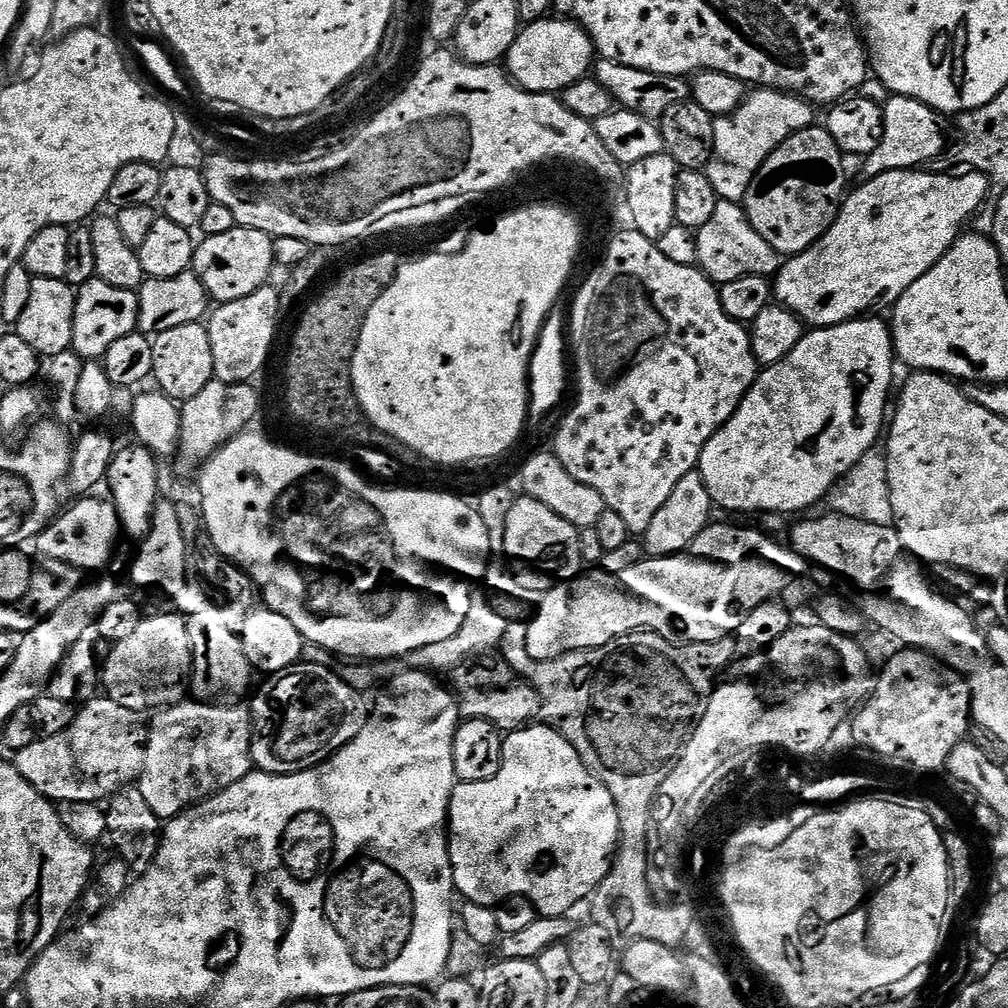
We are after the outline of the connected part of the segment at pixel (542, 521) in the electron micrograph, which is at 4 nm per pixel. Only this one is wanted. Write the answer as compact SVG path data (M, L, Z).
M523 494L513 499L506 514L504 556L510 561L518 582L541 594L565 580L576 579L582 572L580 533L577 528L566 522L566 518L558 518L550 506L542 506L542 502Z

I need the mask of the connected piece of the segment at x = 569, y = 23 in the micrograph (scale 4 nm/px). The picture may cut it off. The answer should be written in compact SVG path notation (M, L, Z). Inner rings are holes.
M545 18L525 23L506 57L506 71L513 84L527 92L560 94L570 82L589 75L594 64L592 40L574 20Z

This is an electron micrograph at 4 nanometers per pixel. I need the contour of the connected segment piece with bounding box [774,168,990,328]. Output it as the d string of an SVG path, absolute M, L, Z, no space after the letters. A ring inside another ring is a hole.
M903 168L902 170L894 170L893 172L883 172L881 176L873 176L865 179L861 188L856 188L845 195L837 213L836 220L824 232L824 237L811 244L805 252L799 252L798 255L785 259L780 265L779 272L774 277L774 296L784 307L789 308L795 316L799 316L805 325L812 328L829 328L835 324L841 324L847 320L854 320L863 317L865 313L872 310L872 307L879 302L880 299L894 302L903 292L907 290L914 282L918 282L918 278L922 278L922 274L926 274L926 270L930 270L938 263L946 254L946 250L950 250L952 243L961 236L965 231L964 223L975 214L980 208L980 203L988 196L988 188L990 189L990 181L988 177L983 176L981 172L975 170L964 170L961 176L947 176L944 172L928 172L932 170L913 170Z

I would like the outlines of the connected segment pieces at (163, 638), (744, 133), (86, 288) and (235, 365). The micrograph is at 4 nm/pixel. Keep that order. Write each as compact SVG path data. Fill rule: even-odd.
M172 610L161 616L145 615L128 637L115 641L109 648L112 649L108 661L102 664L102 688L108 698L141 714L185 699L192 674L192 647L188 622L183 615Z
M757 87L745 95L735 110L714 119L714 146L706 171L710 186L722 200L743 201L754 174L766 162L775 148L798 130L813 127L813 105L793 96L791 92L777 92L774 88Z
M93 278L79 285L74 306L71 351L77 352L81 361L99 361L106 354L106 350L110 350L113 342L118 342L118 338L126 338L126 334L137 331L139 305L140 297L135 291L110 286L110 282Z
M265 286L254 290L254 294L246 294L246 298L217 303L211 309L206 327L210 334L210 351L214 354L215 379L242 384L263 370L276 340L276 312L281 311L279 298L280 292L276 288Z

